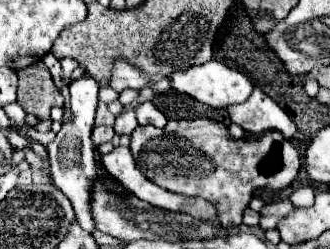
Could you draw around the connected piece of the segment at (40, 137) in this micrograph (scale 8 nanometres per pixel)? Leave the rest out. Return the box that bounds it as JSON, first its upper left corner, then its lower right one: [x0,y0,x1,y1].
[25,125,55,145]

